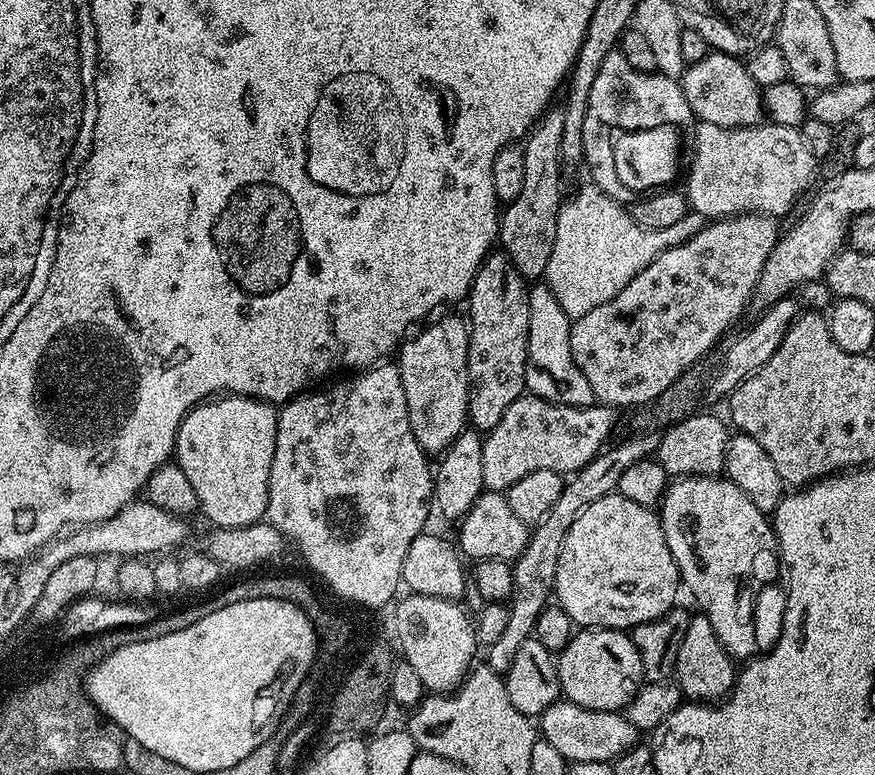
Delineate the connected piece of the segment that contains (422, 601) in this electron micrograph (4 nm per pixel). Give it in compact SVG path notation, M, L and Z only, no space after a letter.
M417 592L402 596L394 604L394 609L396 608L396 636L400 639L401 650L404 651L401 652L402 659L414 668L418 678L422 678L425 689L429 693L451 693L460 687L460 683L463 682L474 664L472 655L475 654L476 648L478 649L478 641L476 639L473 617L471 615L467 616L459 608L461 605L454 600L434 598L433 596L418 594Z

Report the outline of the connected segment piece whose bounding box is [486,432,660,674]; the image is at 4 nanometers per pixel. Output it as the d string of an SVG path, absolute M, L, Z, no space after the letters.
M640 432L629 440L620 441L614 448L608 446L597 452L590 463L582 466L582 470L575 472L565 483L564 489L558 494L558 502L554 502L554 506L550 506L550 510L540 523L531 529L528 545L511 565L512 594L508 604L506 631L498 637L498 642L487 645L486 648L488 652L486 663L490 666L490 670L501 674L507 673L510 662L514 662L514 654L518 646L522 646L522 642L535 633L538 614L542 614L542 610L550 603L550 597L554 592L558 558L564 539L580 511L590 506L590 502L598 502L598 498L613 495L619 489L622 473L628 467L634 466L634 462L649 459L659 445L660 436L657 433Z

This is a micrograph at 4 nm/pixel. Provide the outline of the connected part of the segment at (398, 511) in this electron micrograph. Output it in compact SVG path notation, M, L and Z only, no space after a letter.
M381 362L367 370L357 371L349 380L344 380L341 384L336 384L333 388L328 388L325 392L312 392L313 390L305 391L303 394L296 396L292 400L289 400L287 404L283 405L279 409L276 418L276 445L274 446L274 458L272 459L272 465L270 466L270 486L268 487L268 511L266 513L266 520L273 524L278 531L280 531L285 538L289 541L296 540L296 548L304 555L304 560L329 584L331 591L335 595L340 596L349 605L356 606L354 604L361 604L364 608L380 608L383 604L391 605L394 597L397 595L396 587L401 587L402 577L404 574L404 563L406 562L406 550L410 550L410 542L415 536L421 535L425 531L424 523L428 520L428 508L430 512L430 501L432 500L432 482L434 479L433 469L428 468L429 460L426 457L425 452L418 446L418 442L414 438L414 434L410 430L410 418L406 414L406 390L402 390L402 378L400 377L399 367L392 362Z

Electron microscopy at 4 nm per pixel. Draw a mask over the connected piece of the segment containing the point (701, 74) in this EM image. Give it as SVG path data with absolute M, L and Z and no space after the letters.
M709 51L706 58L687 65L680 89L693 117L701 124L713 124L723 128L749 128L761 123L766 113L759 84L750 78L745 61L725 52Z

